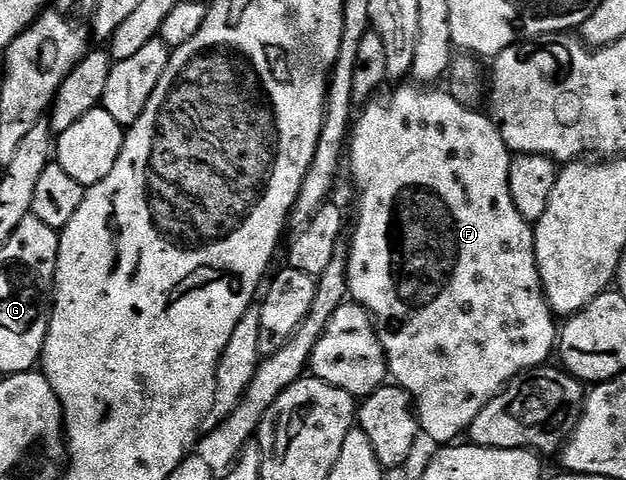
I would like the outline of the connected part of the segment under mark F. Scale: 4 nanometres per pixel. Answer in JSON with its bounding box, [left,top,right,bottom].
[345,86,560,446]

